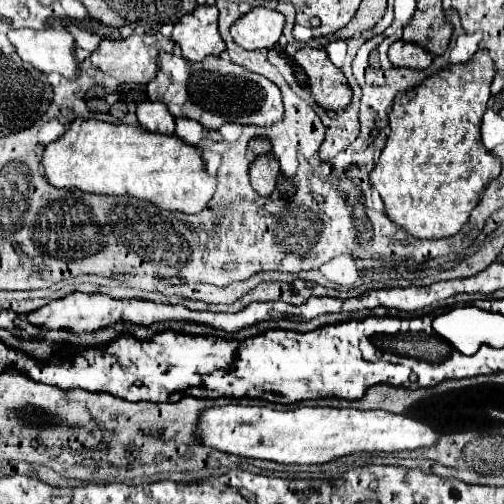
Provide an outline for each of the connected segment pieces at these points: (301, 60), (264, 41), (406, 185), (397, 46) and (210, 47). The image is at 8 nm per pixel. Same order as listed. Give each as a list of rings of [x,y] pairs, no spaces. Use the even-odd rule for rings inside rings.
[[[299,49],[295,53],[295,61],[305,69],[309,77],[311,95],[317,105],[327,111],[339,111],[351,103],[353,93],[347,85],[347,79],[341,69],[337,69],[329,61],[325,49]]]
[[[253,7],[231,25],[231,37],[243,49],[271,49],[285,27],[285,17],[267,7]]]
[[[479,49],[467,63],[453,63],[439,73],[427,77],[419,87],[395,95],[389,113],[389,137],[375,169],[371,171],[371,185],[379,191],[385,213],[399,227],[419,239],[443,239],[455,235],[469,219],[469,213],[479,203],[491,179],[499,177],[501,161],[491,155],[481,141],[481,117],[491,97],[491,81],[495,63],[485,49]]]
[[[399,39],[389,47],[389,59],[395,67],[427,69],[433,55],[427,55],[427,51],[423,51],[423,47],[415,47],[415,43],[403,43],[403,39]]]
[[[201,5],[191,15],[185,15],[173,27],[173,41],[181,47],[189,61],[203,61],[209,55],[221,55],[225,41],[217,31],[217,7]]]

